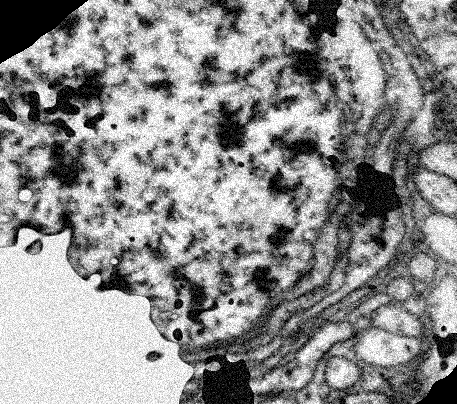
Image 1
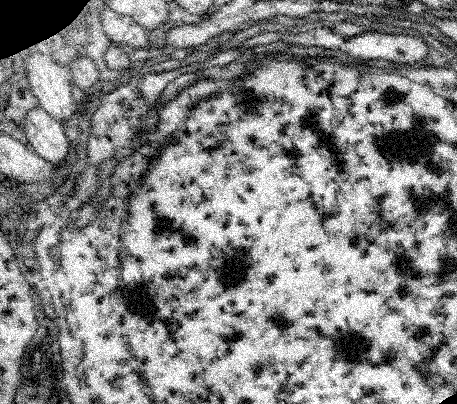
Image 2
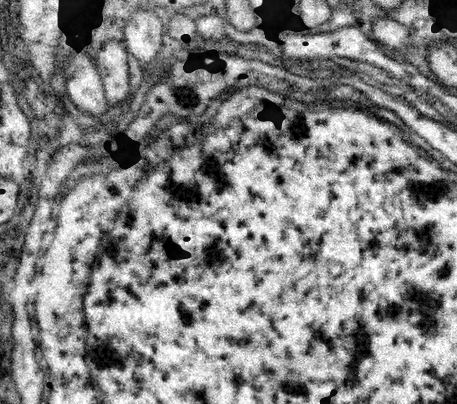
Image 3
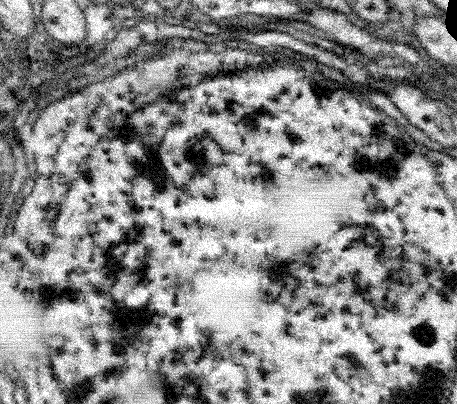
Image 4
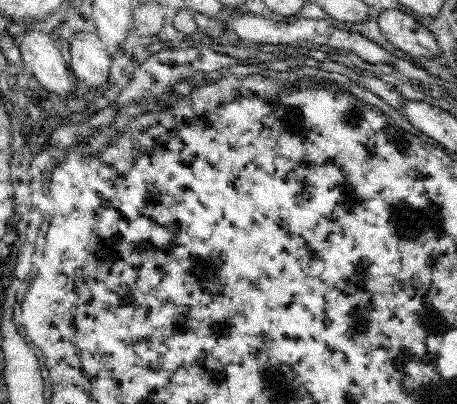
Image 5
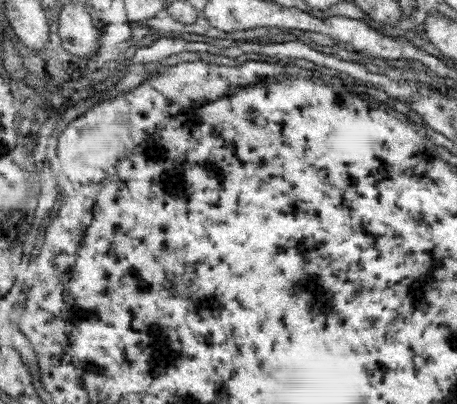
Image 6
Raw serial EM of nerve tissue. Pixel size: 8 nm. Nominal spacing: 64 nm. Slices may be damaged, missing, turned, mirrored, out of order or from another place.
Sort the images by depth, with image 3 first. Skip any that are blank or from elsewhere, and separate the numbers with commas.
3, 1, 2, 5, 4, 6

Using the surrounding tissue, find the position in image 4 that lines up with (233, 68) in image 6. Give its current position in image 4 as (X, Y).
(213, 52)

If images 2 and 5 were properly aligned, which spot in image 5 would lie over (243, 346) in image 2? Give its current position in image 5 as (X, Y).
(182, 339)

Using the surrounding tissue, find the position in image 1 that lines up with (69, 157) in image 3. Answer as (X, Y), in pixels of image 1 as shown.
(403, 95)

